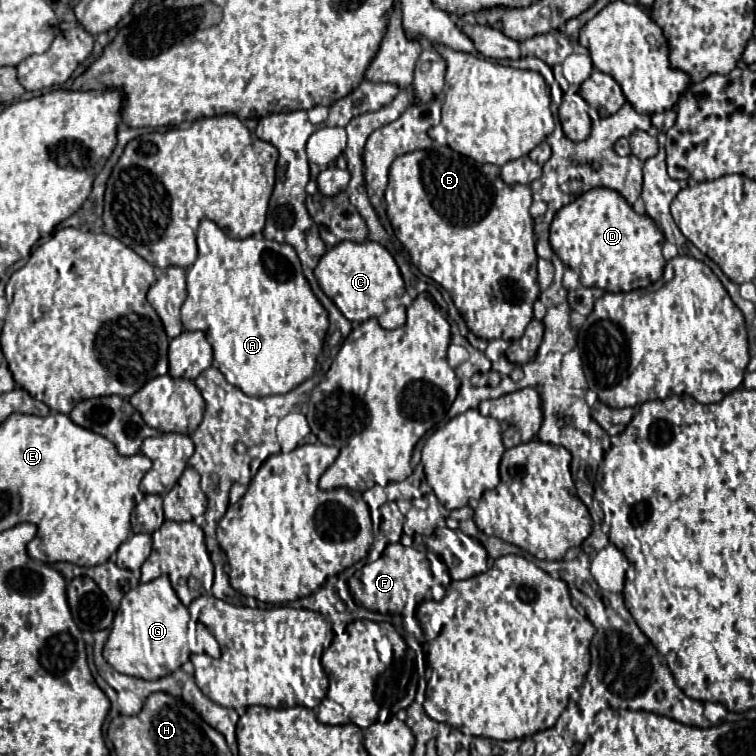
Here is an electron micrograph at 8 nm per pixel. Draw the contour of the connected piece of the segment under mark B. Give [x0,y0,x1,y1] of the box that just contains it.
[386,146,540,340]

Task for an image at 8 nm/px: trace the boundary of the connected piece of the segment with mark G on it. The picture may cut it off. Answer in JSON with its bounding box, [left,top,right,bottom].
[104,574,222,680]

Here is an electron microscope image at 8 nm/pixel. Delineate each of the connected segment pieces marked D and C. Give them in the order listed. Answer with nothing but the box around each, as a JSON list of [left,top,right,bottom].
[[550,188,664,292],[314,240,406,328]]

